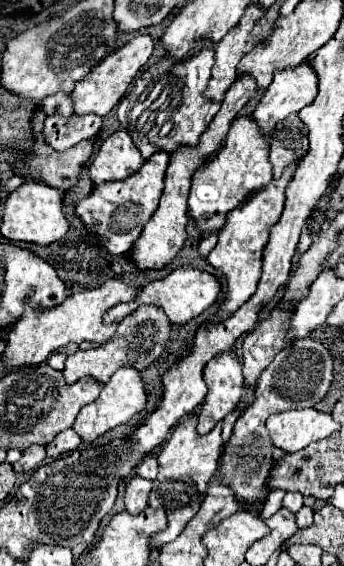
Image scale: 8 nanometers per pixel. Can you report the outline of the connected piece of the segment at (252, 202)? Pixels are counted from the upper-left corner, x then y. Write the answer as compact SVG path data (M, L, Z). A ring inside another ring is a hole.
M290 164L290 168L286 168L286 172L282 172L282 176L278 180L272 180L268 186L260 188L258 194L250 196L248 202L242 202L226 218L226 228L222 228L222 232L218 234L218 244L208 254L208 264L226 278L226 298L220 304L220 310L216 314L212 314L212 318L206 324L222 322L228 316L232 316L238 310L238 306L242 306L252 296L252 292L256 290L256 284L258 284L260 272L262 272L260 254L268 242L268 230L282 216L284 190L286 190L288 182L292 180L296 166L298 164Z

